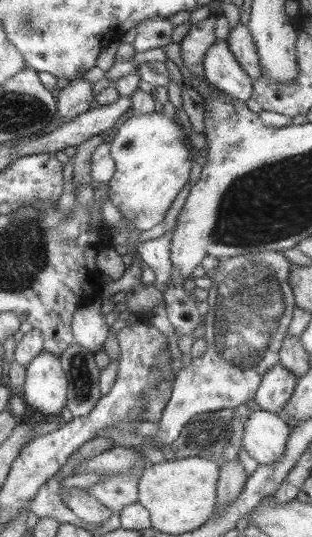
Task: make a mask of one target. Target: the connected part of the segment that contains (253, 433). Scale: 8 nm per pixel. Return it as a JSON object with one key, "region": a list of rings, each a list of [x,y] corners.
{"region":[[[251,410],[243,423],[241,447],[258,465],[271,464],[283,456],[290,429],[279,415]]]}

